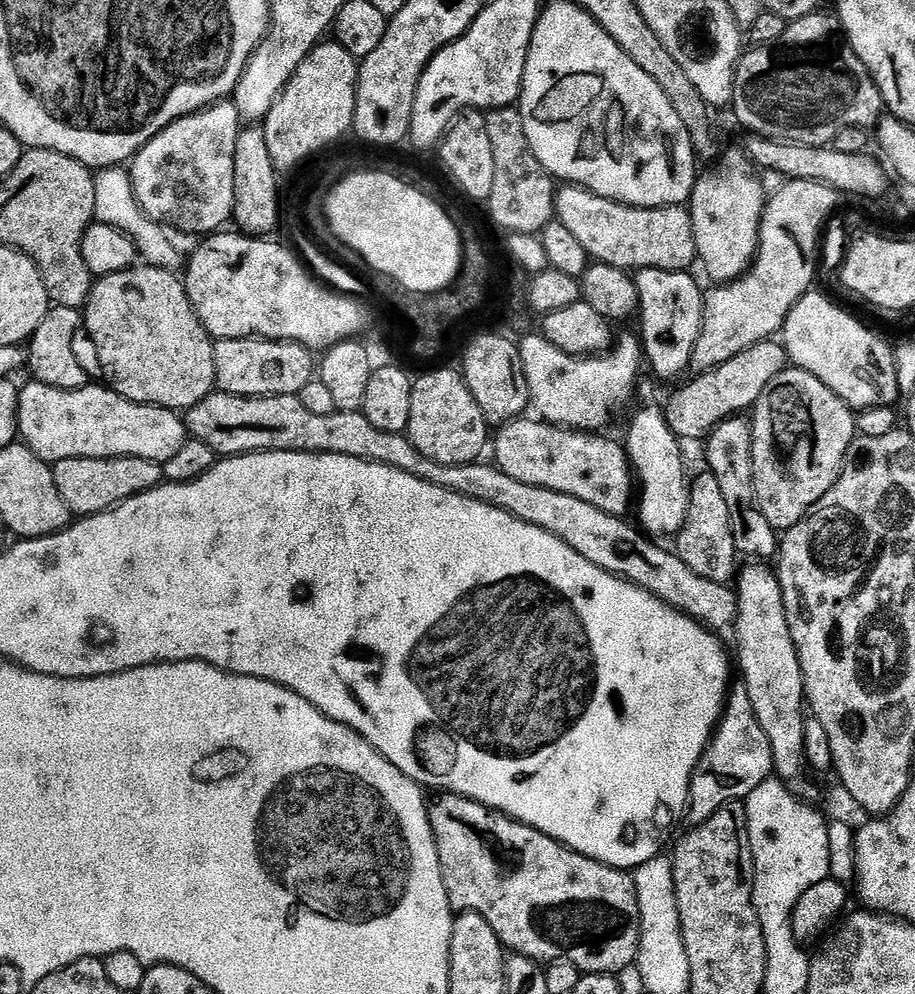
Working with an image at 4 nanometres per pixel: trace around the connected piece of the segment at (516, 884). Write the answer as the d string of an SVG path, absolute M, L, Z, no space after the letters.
M444 792L436 801L428 804L428 821L434 834L434 842L438 846L438 858L442 866L442 874L446 882L446 894L453 909L460 912L477 912L498 934L500 943L505 949L511 950L518 956L529 956L537 962L563 962L579 968L581 973L606 972L619 974L624 968L635 965L636 956L640 952L640 907L638 906L638 894L636 893L636 881L625 869L612 868L608 864L599 864L572 848L567 848L559 840L550 838L544 832L532 828L529 824L523 824L521 820L514 820L494 808L488 808L476 800L465 796L455 796L453 792Z

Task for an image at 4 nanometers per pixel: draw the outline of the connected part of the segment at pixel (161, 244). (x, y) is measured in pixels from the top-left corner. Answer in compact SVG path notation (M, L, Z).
M123 167L106 168L96 176L94 206L96 207L96 220L106 226L114 226L119 232L125 232L134 242L139 259L145 265L161 268L167 272L179 273L181 271L180 252L176 249L175 242L168 237L169 229L151 220L138 206L134 198L131 175Z

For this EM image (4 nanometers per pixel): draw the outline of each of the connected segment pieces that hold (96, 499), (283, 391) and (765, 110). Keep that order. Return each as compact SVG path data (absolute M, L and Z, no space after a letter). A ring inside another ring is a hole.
M107 456L106 458L66 458L52 464L54 486L62 494L62 502L77 517L96 516L99 512L111 512L138 494L165 483L166 476L159 463L133 456Z
M230 338L213 343L216 388L235 396L299 396L302 386L314 378L313 353L292 340L261 340L259 338Z
M824 10L811 12L809 16L804 16L801 20L793 20L789 23L786 34L782 34L782 38L777 44L769 44L767 46L756 46L751 50L745 51L741 55L739 64L736 65L736 77L734 78L734 90L732 91L731 111L736 111L736 116L740 119L740 124L744 128L749 128L749 133L757 136L765 136L768 140L784 140L788 144L809 144L815 148L822 148L831 145L832 139L847 128L867 128L875 129L880 123L880 117L885 115L884 99L878 90L878 86L874 82L874 78L866 70L866 66L858 58L858 54L854 54L852 47L848 45L848 37L844 34L844 27L840 21L839 15L831 14L827 16Z

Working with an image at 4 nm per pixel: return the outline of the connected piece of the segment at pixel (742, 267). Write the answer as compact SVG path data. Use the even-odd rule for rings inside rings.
M736 148L721 155L709 172L697 175L690 201L696 255L716 282L739 280L751 269L760 247L760 223L766 203L764 184L756 177L758 172L752 161Z

